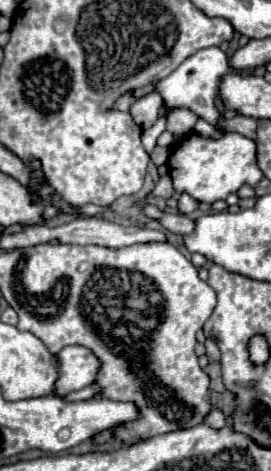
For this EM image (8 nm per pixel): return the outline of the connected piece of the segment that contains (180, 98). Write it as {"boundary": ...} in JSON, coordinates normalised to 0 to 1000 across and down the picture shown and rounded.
{"boundary":[[[764,100],[764,104],[727,108],[720,117],[690,121],[624,163],[594,168],[587,176],[565,176],[535,189],[513,189],[498,197],[513,206],[513,202],[572,189],[601,206],[616,240],[631,240],[638,231],[697,231],[697,236],[727,240],[742,253],[756,253],[764,261],[793,265],[793,253],[815,253],[815,240],[793,231],[793,219],[786,219],[786,176],[793,176],[793,168],[808,168],[808,159],[823,159],[823,151],[845,151],[838,117],[808,100]]]}

